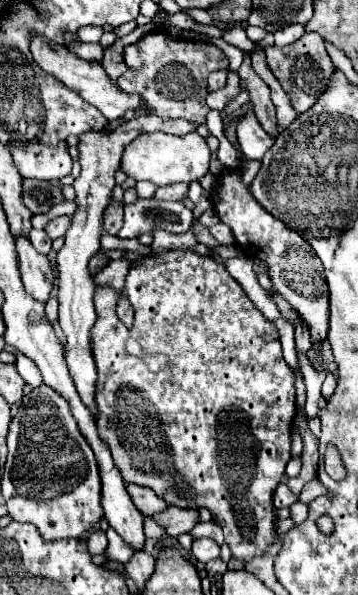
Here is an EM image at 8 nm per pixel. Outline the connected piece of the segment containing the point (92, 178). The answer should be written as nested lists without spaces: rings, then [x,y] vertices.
[[[154,113],[148,115],[136,115],[124,121],[114,133],[104,135],[100,131],[90,131],[80,135],[80,165],[82,173],[74,181],[76,189],[76,213],[72,215],[72,225],[66,233],[64,247],[56,255],[56,279],[58,279],[58,303],[60,303],[60,327],[66,333],[68,345],[64,349],[66,361],[70,367],[70,375],[74,377],[76,389],[84,401],[84,405],[90,409],[94,419],[98,419],[98,407],[94,405],[94,393],[96,393],[96,363],[92,355],[92,345],[90,345],[90,329],[94,327],[96,321],[96,311],[92,305],[92,293],[94,293],[94,281],[88,271],[88,261],[92,255],[100,251],[100,235],[102,235],[102,213],[110,205],[112,189],[116,185],[114,173],[120,167],[122,151],[124,145],[128,145],[132,139],[136,139],[140,133],[150,133],[150,131],[166,131],[172,135],[186,135],[190,131],[196,131],[198,125],[186,119],[162,119]]]

